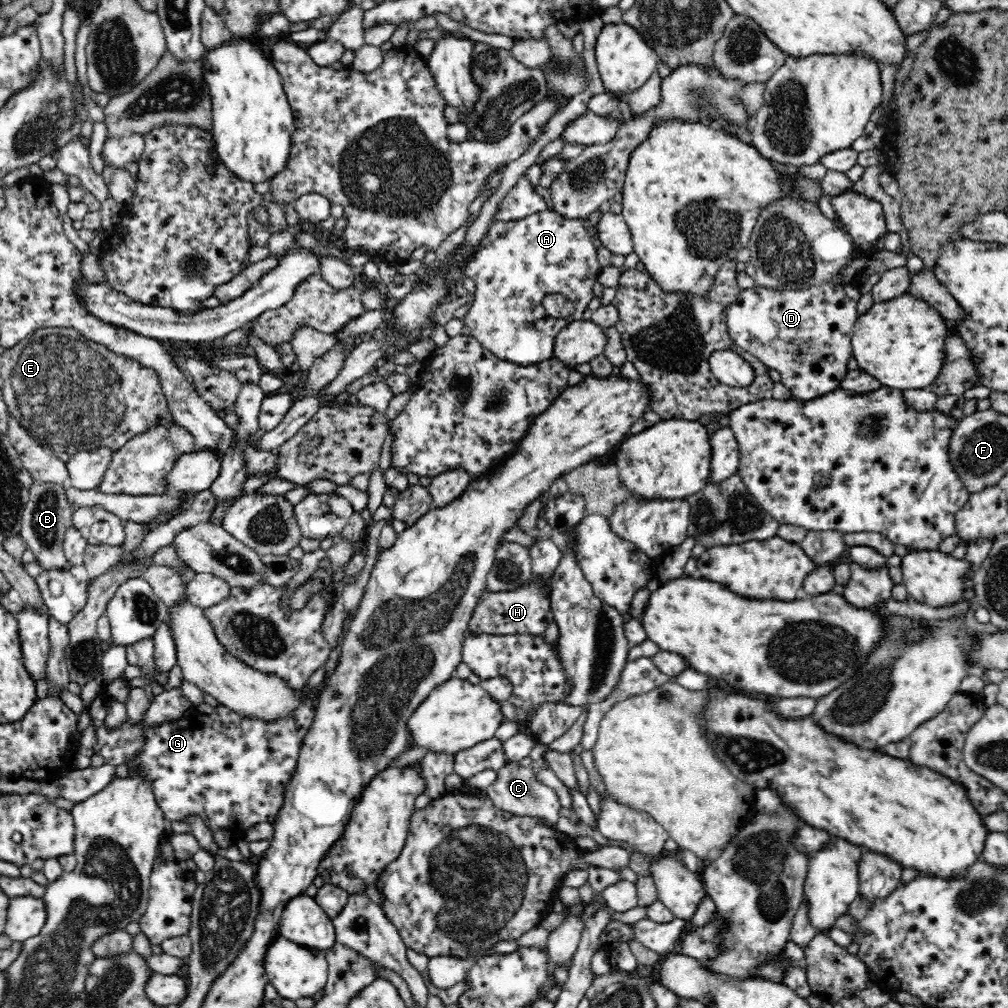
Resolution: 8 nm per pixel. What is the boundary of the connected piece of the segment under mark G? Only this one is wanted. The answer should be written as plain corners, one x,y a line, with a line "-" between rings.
311,697
306,699
291,717
284,717
273,723
244,717
219,704
211,714
202,714
192,708
179,719
147,729
142,729
140,723
123,723
117,729
108,731
104,723
100,724
96,730
98,742
93,749
114,766
128,762
131,764
131,774
136,772
136,767
141,766
143,772
147,772
152,780
158,806
163,810
168,822
184,821
188,814
195,814
201,816
204,824
211,830
226,828
232,834
232,840
236,842
250,826
258,822
273,823
278,816
284,802
285,786
297,770
299,750
314,717

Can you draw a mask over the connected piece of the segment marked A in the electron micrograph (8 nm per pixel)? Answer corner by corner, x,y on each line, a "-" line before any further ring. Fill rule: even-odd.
549,210
531,214
517,221
495,221
489,225
485,237
476,247
473,260
460,274
466,281
473,281
475,291
463,326
468,326
470,334
499,359
514,361
519,365
535,365
554,357
555,340
558,333
574,320
582,320
582,313
592,300
592,286
598,281
601,265
598,261
596,247
584,229
583,219
564,218
-
546,294
562,294
574,303
571,318
555,319
542,306

